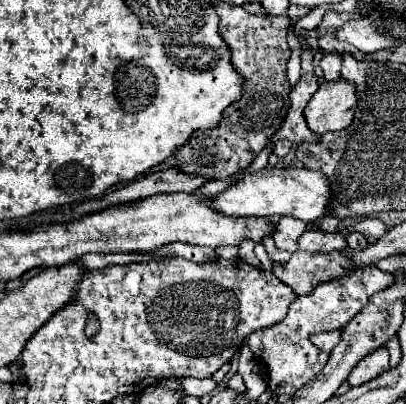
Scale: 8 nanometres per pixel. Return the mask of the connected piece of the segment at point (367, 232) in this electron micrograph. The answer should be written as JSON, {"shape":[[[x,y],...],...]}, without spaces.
{"shape":[[[366,217],[346,229],[348,232],[362,233],[366,238],[379,239],[386,233],[386,225],[376,217]]]}

